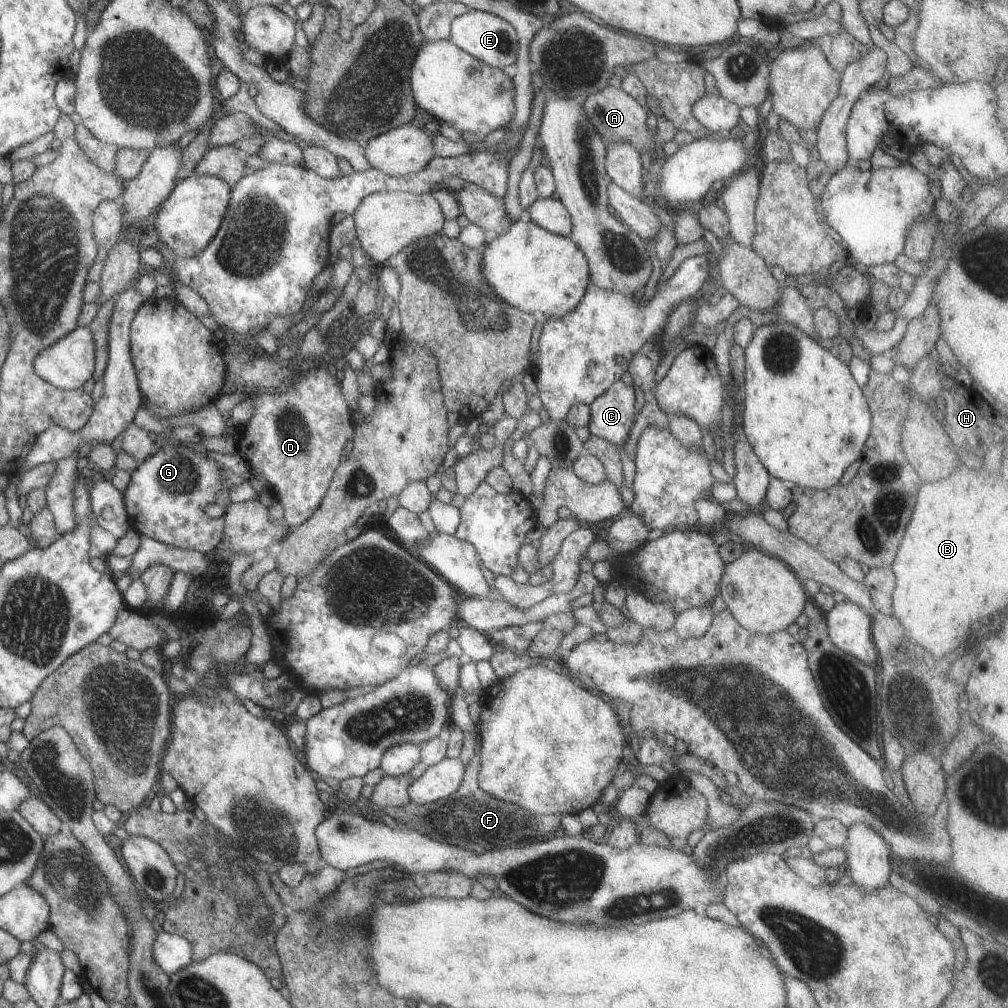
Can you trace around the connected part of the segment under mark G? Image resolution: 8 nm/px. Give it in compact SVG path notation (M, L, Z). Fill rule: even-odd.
M170 441L131 472L123 494L132 528L140 536L165 545L212 556L223 540L225 522L222 519L211 520L206 506L218 504L225 507L232 503L228 496L229 488L220 481L222 472L223 466L206 460L204 452L193 451L188 444Z

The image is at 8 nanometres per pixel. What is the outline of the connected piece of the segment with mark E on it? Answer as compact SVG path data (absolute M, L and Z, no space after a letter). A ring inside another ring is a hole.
M472 9L455 18L451 24L449 39L460 50L500 70L504 70L517 61L519 36L516 29L507 20L486 11Z

